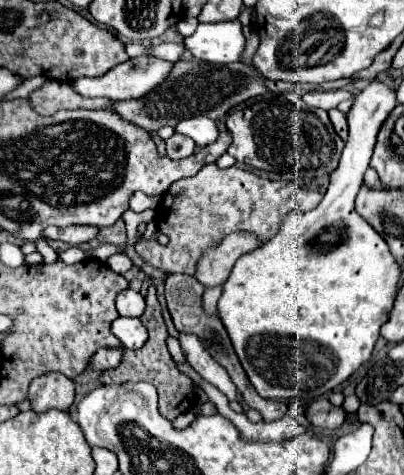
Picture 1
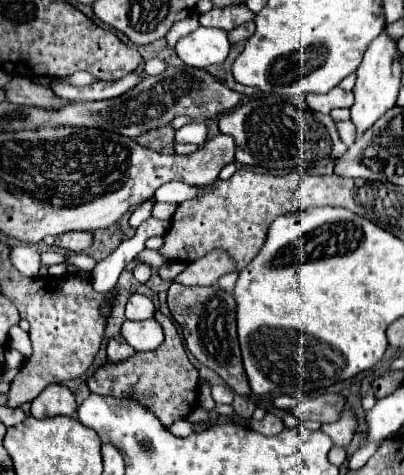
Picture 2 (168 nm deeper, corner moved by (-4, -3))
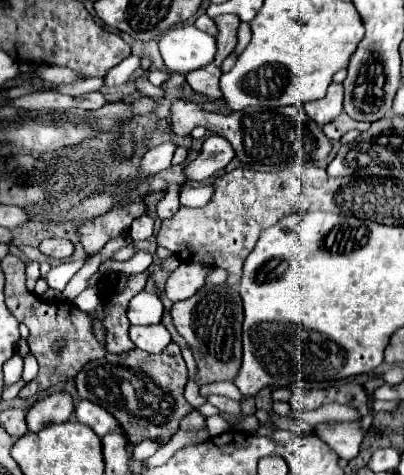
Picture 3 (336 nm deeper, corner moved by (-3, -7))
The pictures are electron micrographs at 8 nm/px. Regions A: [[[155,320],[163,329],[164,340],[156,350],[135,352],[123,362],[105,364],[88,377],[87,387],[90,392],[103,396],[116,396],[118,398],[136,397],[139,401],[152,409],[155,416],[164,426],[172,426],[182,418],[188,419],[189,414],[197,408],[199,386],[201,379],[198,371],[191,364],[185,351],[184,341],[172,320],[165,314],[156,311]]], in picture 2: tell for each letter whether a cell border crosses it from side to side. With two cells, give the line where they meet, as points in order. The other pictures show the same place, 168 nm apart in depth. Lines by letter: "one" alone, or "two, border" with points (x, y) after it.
A: one

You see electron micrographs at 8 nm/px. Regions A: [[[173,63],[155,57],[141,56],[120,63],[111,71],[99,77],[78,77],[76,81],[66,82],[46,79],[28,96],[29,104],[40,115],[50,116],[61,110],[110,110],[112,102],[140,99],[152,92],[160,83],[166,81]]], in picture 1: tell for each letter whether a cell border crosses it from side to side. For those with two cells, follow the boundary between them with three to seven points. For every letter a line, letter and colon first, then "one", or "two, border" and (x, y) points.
A: two, border (70, 82), (69, 85), (83, 96), (107, 97), (111, 102)

